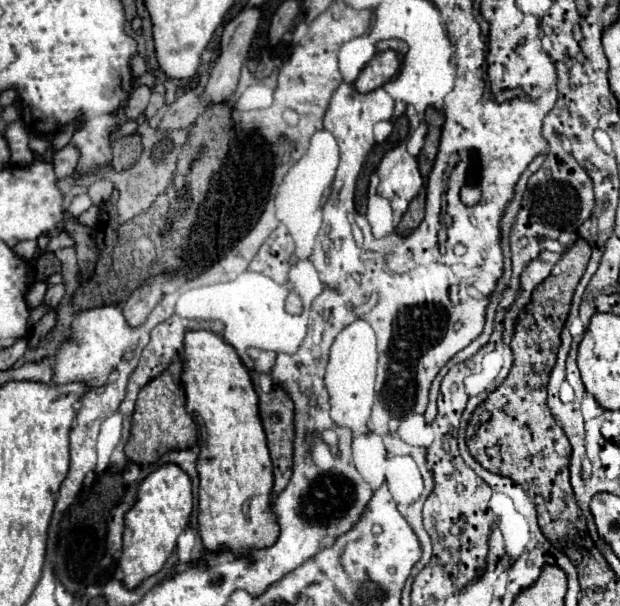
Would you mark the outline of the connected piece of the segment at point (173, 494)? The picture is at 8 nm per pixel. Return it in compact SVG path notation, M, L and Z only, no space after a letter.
M164 464L152 472L138 486L138 502L126 514L124 548L122 548L122 582L128 590L134 590L140 582L162 570L166 560L176 548L178 536L188 528L194 508L192 482L186 472L176 464Z

